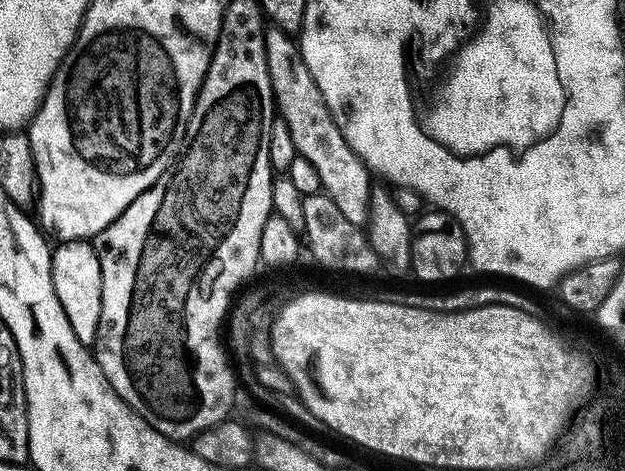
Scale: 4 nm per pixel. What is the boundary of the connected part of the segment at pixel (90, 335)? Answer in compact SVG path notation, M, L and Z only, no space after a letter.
M68 239L60 242L51 253L51 276L57 301L77 333L77 341L91 345L96 342L101 321L101 265L99 254L90 242L82 239Z

